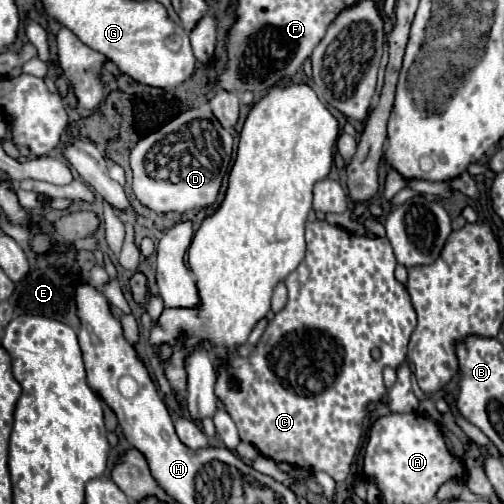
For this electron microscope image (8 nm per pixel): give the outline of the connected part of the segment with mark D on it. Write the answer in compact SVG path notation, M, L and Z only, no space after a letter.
M209 106L187 110L175 120L145 136L131 150L133 192L141 204L155 212L187 212L217 202L223 176L231 164L233 136L211 114Z

